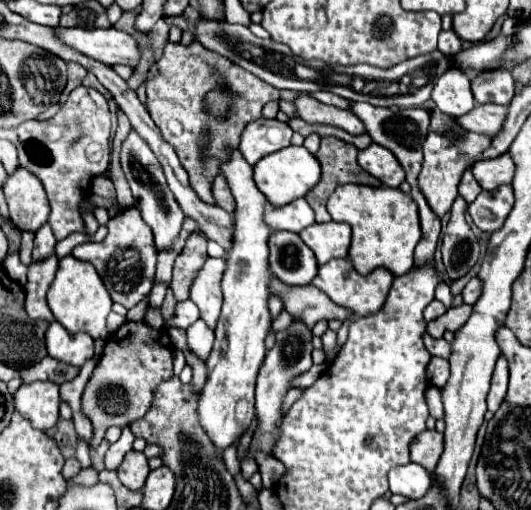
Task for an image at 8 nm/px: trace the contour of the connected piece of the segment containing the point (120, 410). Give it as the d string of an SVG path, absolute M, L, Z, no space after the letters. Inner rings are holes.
M127 321L113 336L107 338L103 356L89 378L83 392L83 412L93 422L91 448L97 448L105 438L107 428L125 428L131 422L143 418L153 402L153 390L159 382L173 376L173 342L171 338L160 338L157 330L145 321ZM143 346L161 346L165 350L143 350Z

